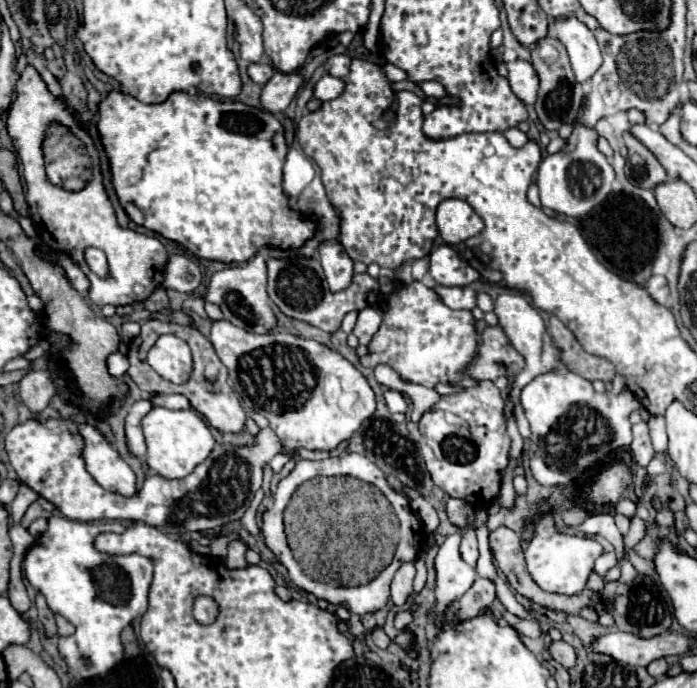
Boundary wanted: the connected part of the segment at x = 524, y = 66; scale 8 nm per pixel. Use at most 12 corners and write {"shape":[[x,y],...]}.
{"shape":[[524,60],[506,62],[512,92],[524,104],[534,104],[538,74]]}

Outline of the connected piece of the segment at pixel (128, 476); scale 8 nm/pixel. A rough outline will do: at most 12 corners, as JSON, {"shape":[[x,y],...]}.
{"shape":[[94,426],[78,428],[92,478],[110,492],[134,496],[132,468]]}

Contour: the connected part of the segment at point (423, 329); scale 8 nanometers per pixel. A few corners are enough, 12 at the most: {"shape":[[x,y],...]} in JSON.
{"shape":[[428,286],[390,294],[364,356],[434,388],[474,358],[470,310]]}

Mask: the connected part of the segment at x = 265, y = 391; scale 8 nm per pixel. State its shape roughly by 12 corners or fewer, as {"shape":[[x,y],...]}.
{"shape":[[212,320],[236,394],[286,450],[334,450],[376,410],[316,340]]}

